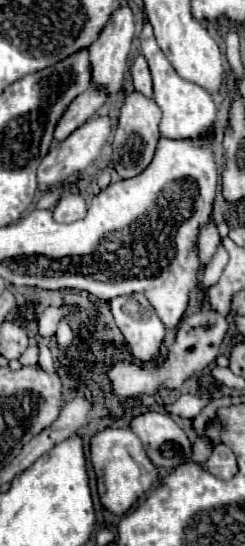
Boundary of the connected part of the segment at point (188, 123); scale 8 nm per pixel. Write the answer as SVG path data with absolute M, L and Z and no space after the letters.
M147 19L144 21L144 29L140 33L140 43L142 43L142 55L146 57L146 61L150 65L150 73L152 73L152 81L154 81L154 101L162 109L162 121L160 121L162 137L170 137L170 139L202 137L202 135L210 133L210 129L214 127L214 121L216 121L216 105L212 101L212 95L206 89L202 89L200 85L182 79L174 71L174 67L170 65L170 61L158 47Z

